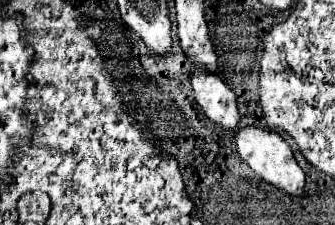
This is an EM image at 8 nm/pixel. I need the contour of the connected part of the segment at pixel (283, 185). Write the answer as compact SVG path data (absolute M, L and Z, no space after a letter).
M245 127L239 129L235 133L235 143L237 143L237 153L239 157L269 185L273 185L275 189L279 189L281 193L289 195L289 197L299 197L303 195L303 185L305 185L305 173L301 171L301 167L297 165L291 147L287 145L287 141L273 131L265 131L259 127Z

